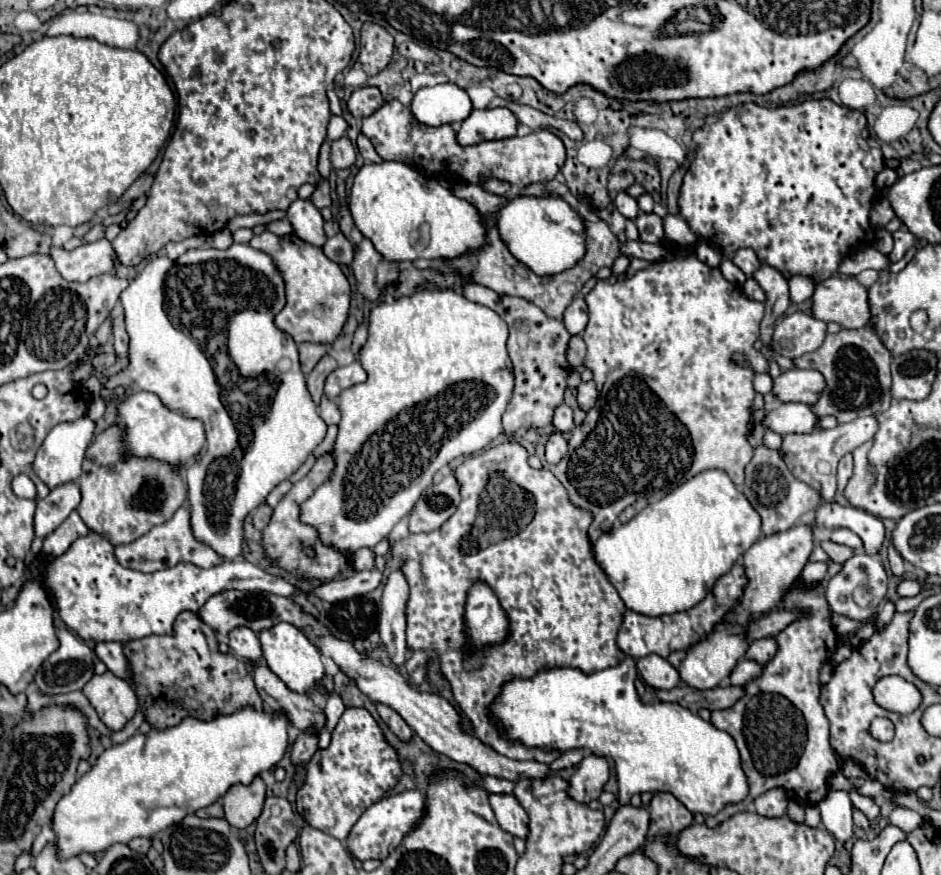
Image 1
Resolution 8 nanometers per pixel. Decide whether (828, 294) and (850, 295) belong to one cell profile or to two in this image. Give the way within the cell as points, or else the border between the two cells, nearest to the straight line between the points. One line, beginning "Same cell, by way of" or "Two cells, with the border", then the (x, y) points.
Same cell, by way of (839, 293)

